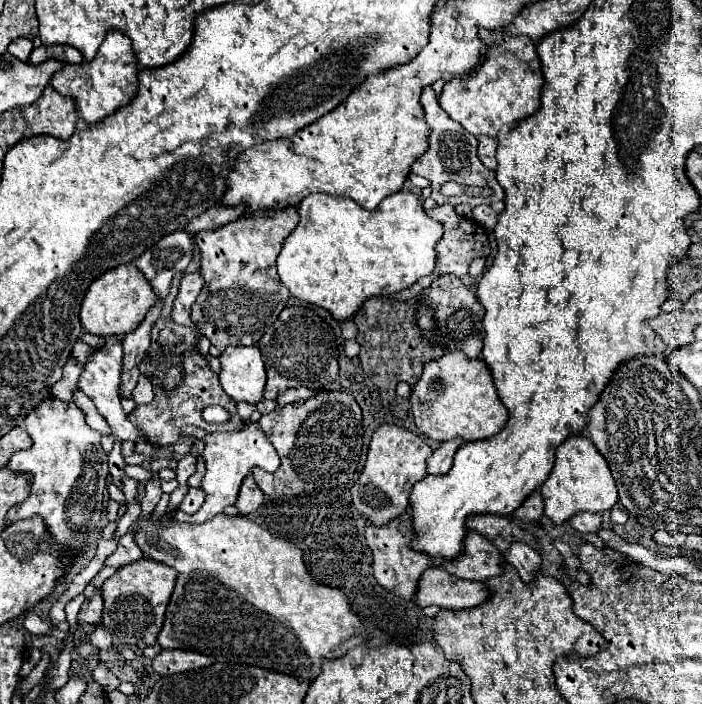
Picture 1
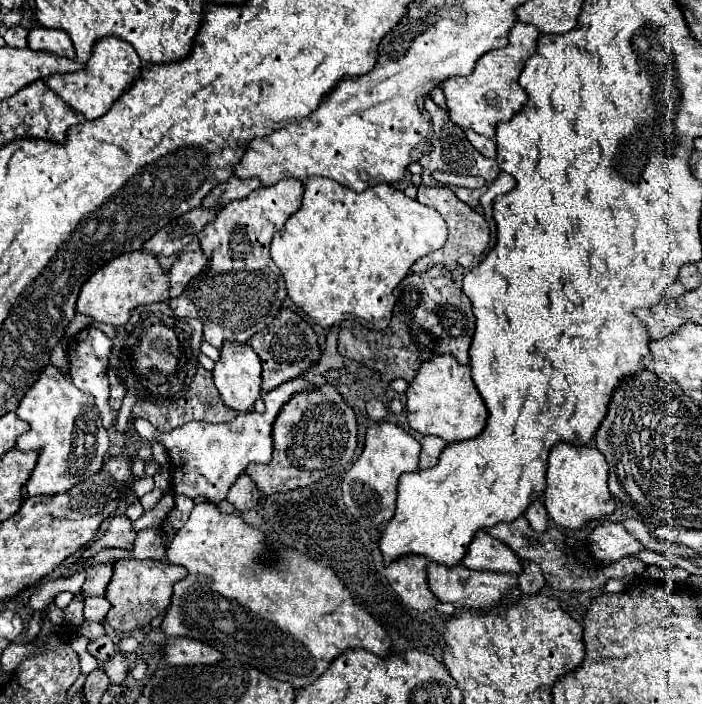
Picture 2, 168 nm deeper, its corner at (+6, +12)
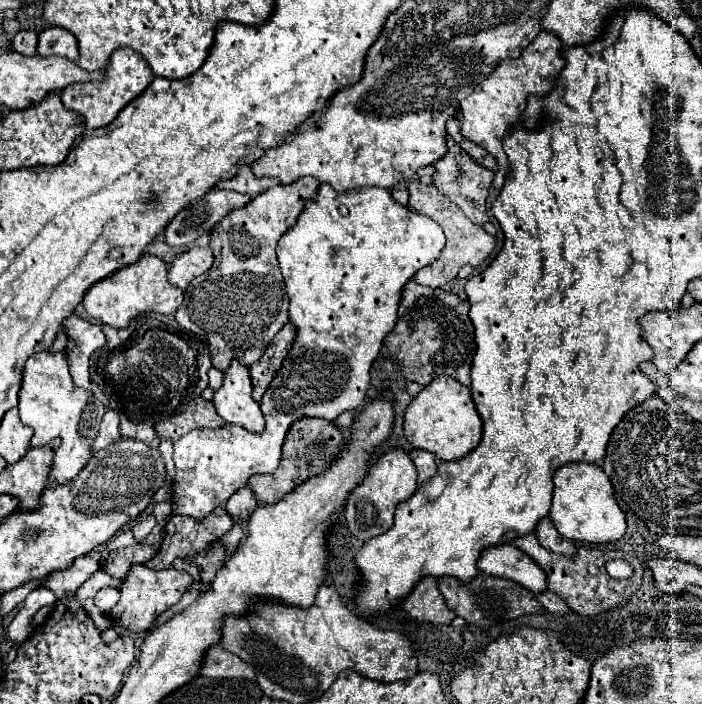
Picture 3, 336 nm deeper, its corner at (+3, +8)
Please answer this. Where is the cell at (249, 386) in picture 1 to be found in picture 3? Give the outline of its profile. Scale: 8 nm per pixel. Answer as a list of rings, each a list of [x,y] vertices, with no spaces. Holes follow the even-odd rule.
[[[233,360],[229,370],[225,372],[223,386],[213,396],[213,406],[217,414],[229,424],[237,424],[257,434],[265,428],[259,404],[251,396],[249,370],[237,360]]]

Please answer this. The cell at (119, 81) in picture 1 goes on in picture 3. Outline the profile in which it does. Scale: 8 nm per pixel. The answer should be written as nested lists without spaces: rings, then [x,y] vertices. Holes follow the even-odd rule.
[[[119,48],[111,56],[111,64],[107,66],[105,76],[107,78],[101,84],[93,84],[93,82],[73,84],[73,86],[67,86],[61,92],[61,102],[69,110],[83,114],[87,128],[103,128],[103,126],[111,124],[117,118],[119,110],[123,110],[127,106],[127,102],[131,102],[137,96],[141,96],[145,92],[145,88],[155,78],[155,74],[151,72],[149,64],[145,64],[145,60],[137,52],[133,52],[131,48]]]

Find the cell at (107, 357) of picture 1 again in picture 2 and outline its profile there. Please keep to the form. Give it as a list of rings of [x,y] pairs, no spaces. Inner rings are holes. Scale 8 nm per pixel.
[[[84,328],[80,330],[70,342],[68,342],[68,360],[70,360],[70,378],[76,384],[76,388],[80,388],[82,392],[88,392],[94,396],[94,404],[100,412],[102,424],[104,428],[112,428],[116,424],[118,418],[118,410],[114,410],[108,402],[110,398],[110,388],[108,388],[108,376],[106,376],[106,368],[108,368],[108,358],[110,358],[110,350],[112,350],[112,340],[96,328]]]

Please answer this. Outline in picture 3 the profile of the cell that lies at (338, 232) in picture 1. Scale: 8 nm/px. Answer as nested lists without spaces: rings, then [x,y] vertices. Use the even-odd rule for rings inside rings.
[[[321,184],[319,190],[317,190],[317,200],[311,200],[307,204],[307,208],[301,212],[301,216],[297,218],[297,224],[287,230],[279,244],[277,244],[277,260],[279,260],[279,268],[283,272],[283,280],[285,280],[285,290],[287,290],[287,296],[289,296],[289,322],[295,326],[295,340],[293,340],[293,346],[285,358],[285,362],[281,364],[279,368],[279,374],[275,374],[275,378],[271,380],[271,386],[267,388],[267,392],[263,394],[259,406],[261,406],[261,412],[265,416],[265,430],[263,434],[251,434],[251,432],[243,432],[241,428],[237,426],[231,426],[231,424],[225,424],[223,428],[217,428],[217,430],[211,430],[211,428],[195,428],[191,430],[189,434],[181,436],[179,440],[173,442],[173,462],[175,462],[175,478],[173,478],[173,512],[175,514],[183,514],[183,516],[191,516],[195,520],[203,520],[207,514],[211,514],[211,510],[215,510],[217,506],[223,506],[229,496],[233,492],[237,492],[239,488],[247,486],[247,480],[253,476],[253,474],[267,474],[267,472],[275,472],[275,468],[279,466],[279,458],[281,458],[281,446],[283,446],[283,440],[285,440],[285,434],[287,430],[291,428],[291,424],[303,416],[307,418],[325,418],[325,420],[335,420],[339,414],[343,412],[355,412],[363,400],[365,400],[365,394],[367,394],[367,388],[369,388],[369,370],[371,370],[371,364],[373,360],[377,358],[381,346],[383,346],[383,338],[393,330],[395,322],[397,322],[397,310],[399,310],[399,302],[401,302],[401,292],[403,292],[403,286],[415,276],[415,272],[431,262],[435,262],[441,254],[441,250],[445,248],[445,234],[441,230],[441,226],[437,222],[431,222],[431,218],[427,216],[419,216],[411,210],[407,210],[405,206],[397,204],[391,194],[383,188],[361,188],[361,190],[347,190],[347,192],[337,192],[333,190],[329,184]]]

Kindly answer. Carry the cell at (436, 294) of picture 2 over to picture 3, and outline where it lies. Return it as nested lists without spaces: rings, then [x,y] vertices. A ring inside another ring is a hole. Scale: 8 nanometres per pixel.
[[[407,282],[403,290],[403,300],[399,306],[399,320],[393,332],[385,338],[389,356],[401,364],[401,374],[411,380],[427,386],[435,376],[451,376],[463,386],[471,386],[469,370],[475,354],[473,324],[467,316],[469,302],[459,296],[427,288],[417,282]]]

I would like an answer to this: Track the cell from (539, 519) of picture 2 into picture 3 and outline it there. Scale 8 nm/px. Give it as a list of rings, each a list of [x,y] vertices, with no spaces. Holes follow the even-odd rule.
[[[543,518],[539,522],[535,534],[537,534],[541,546],[547,548],[547,550],[551,550],[551,552],[557,552],[557,554],[563,554],[563,556],[575,556],[575,552],[577,552],[575,544],[571,540],[559,536],[559,532],[555,530],[555,526],[551,524],[549,518]]]

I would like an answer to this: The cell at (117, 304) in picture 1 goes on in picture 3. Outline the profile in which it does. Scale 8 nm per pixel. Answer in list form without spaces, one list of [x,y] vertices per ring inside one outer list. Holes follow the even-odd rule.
[[[141,256],[135,264],[121,268],[121,272],[115,272],[111,278],[91,286],[87,296],[83,298],[87,314],[111,328],[127,328],[129,322],[141,312],[175,314],[181,302],[183,292],[167,282],[167,266],[157,256]]]

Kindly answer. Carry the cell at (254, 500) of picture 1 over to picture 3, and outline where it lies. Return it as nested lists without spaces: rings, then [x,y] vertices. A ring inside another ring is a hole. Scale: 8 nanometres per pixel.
[[[247,486],[237,490],[225,504],[225,510],[233,520],[247,520],[255,508],[257,508],[257,498]]]

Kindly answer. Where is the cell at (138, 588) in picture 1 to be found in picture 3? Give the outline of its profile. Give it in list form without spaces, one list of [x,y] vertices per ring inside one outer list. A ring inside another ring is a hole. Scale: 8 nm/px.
[[[133,566],[129,574],[125,576],[125,582],[121,586],[121,600],[115,604],[115,608],[109,612],[111,620],[129,632],[147,632],[151,624],[157,620],[159,614],[163,614],[167,608],[177,604],[183,596],[183,592],[193,584],[191,574],[185,570],[149,570],[147,566]]]

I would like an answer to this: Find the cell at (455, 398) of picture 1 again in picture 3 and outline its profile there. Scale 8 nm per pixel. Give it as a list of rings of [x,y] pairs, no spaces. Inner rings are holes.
[[[449,376],[435,378],[411,400],[411,404],[405,410],[403,426],[405,426],[405,438],[413,448],[427,450],[435,454],[435,458],[441,462],[463,458],[479,444],[483,434],[483,424],[475,410],[469,388],[465,388],[463,384],[459,384]]]

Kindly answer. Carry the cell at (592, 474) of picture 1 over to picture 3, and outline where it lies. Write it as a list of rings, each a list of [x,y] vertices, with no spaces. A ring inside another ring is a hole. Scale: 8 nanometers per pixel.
[[[585,462],[561,466],[555,472],[553,482],[555,490],[549,518],[563,538],[585,544],[609,544],[625,534],[625,514],[613,498],[613,486],[607,474],[599,466]]]

